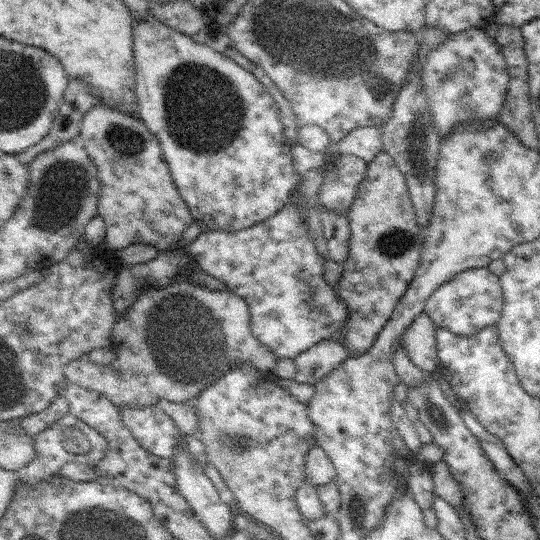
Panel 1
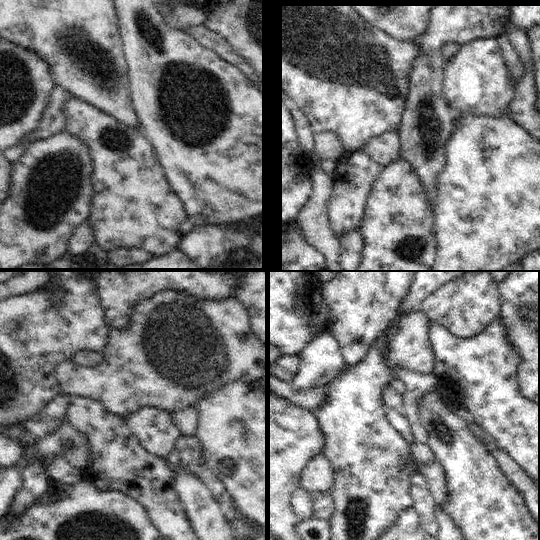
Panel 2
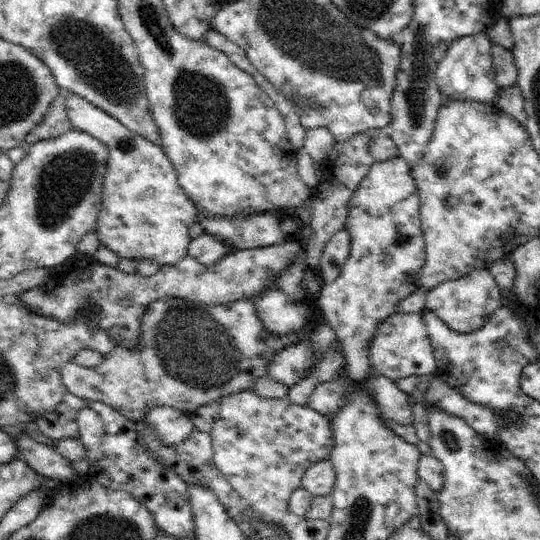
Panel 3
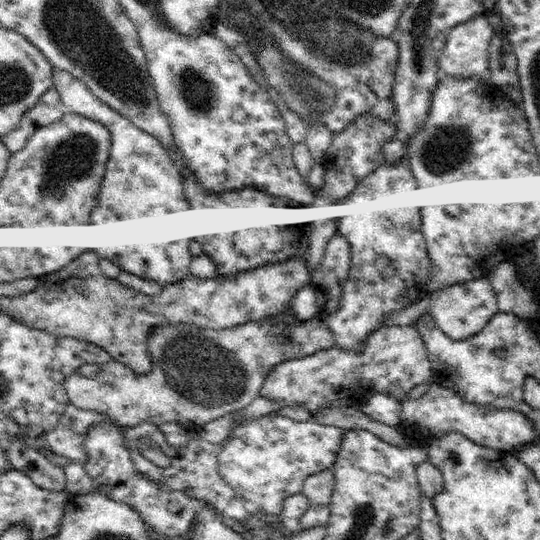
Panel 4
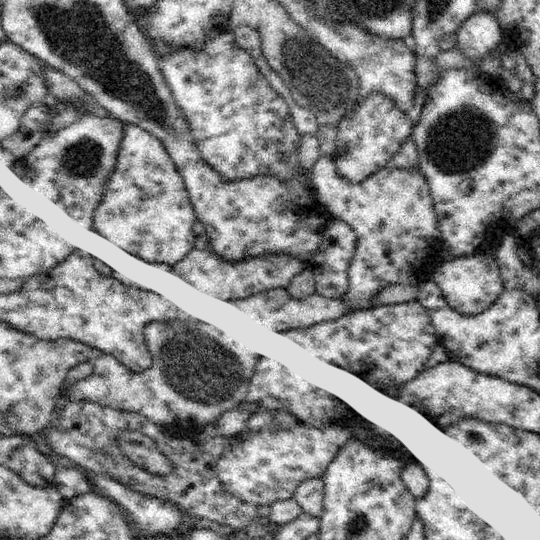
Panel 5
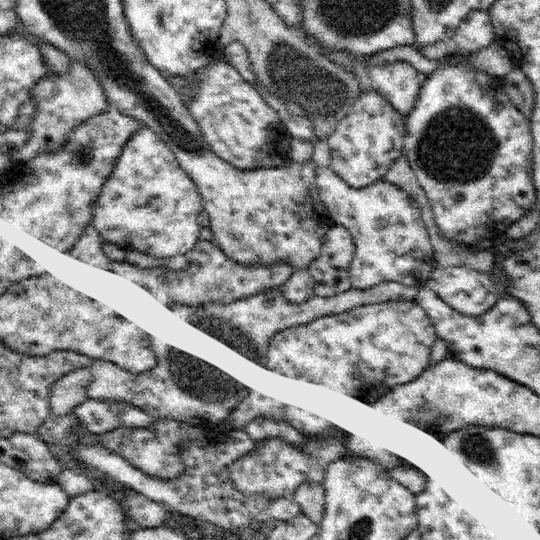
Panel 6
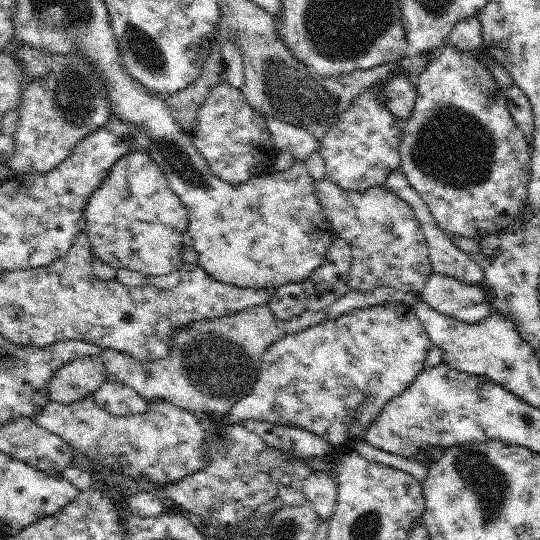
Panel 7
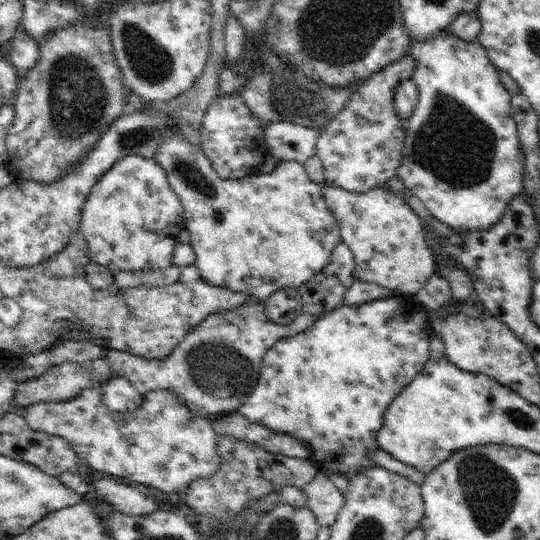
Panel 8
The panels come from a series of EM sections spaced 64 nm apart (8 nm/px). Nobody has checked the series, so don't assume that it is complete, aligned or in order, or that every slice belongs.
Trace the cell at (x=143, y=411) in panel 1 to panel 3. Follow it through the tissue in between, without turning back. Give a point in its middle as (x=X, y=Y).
(x=172, y=426)

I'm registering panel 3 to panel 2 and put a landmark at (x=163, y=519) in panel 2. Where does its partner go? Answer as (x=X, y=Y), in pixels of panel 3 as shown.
(x=169, y=518)

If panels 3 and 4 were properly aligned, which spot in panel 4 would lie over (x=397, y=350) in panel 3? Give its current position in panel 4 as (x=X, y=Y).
(x=398, y=363)

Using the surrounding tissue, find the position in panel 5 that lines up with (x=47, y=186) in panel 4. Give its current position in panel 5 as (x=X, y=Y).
(x=53, y=190)

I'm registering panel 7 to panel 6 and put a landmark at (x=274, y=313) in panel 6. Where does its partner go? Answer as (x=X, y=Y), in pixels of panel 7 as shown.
(x=267, y=324)

